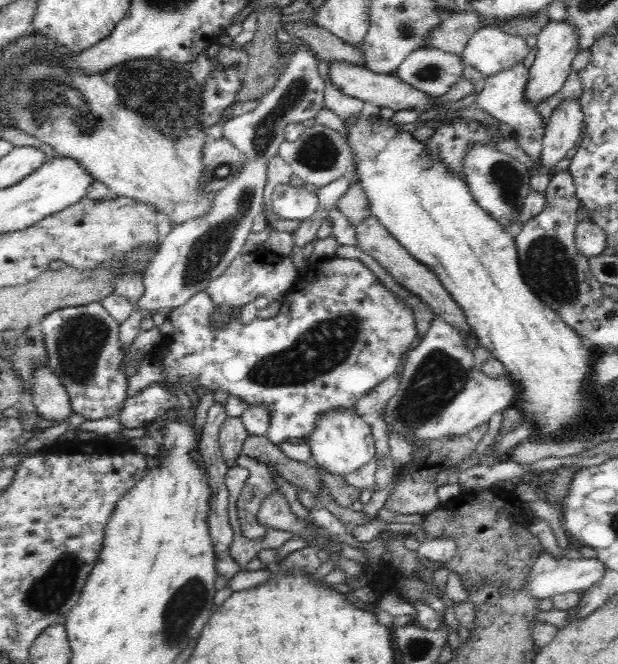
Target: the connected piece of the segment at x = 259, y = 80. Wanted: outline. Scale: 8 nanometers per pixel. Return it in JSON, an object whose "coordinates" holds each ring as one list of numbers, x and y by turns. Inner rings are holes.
{"coordinates":[[280,7,261,8,262,12,258,15,255,36,243,49,248,53,249,61,246,63,246,76,241,81,241,87,237,92,235,102,255,100,255,98,261,98,268,94,276,86,278,79,285,71,285,66,293,52,283,53,279,50,280,43,283,43,282,39,277,35,281,18,275,11,280,9]]}

